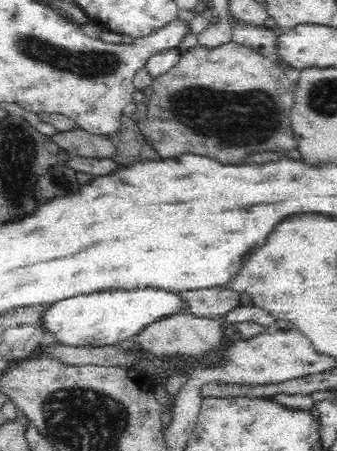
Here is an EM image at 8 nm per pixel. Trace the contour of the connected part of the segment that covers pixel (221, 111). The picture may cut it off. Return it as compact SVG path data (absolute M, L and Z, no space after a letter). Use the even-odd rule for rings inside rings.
M233 40L213 48L197 43L181 54L180 61L174 67L153 77L149 87L152 87L152 95L148 101L147 113L137 124L144 138L164 159L184 153L200 153L216 161L240 165L252 153L298 147L290 119L293 87L284 68L279 67L272 57L264 57Z

